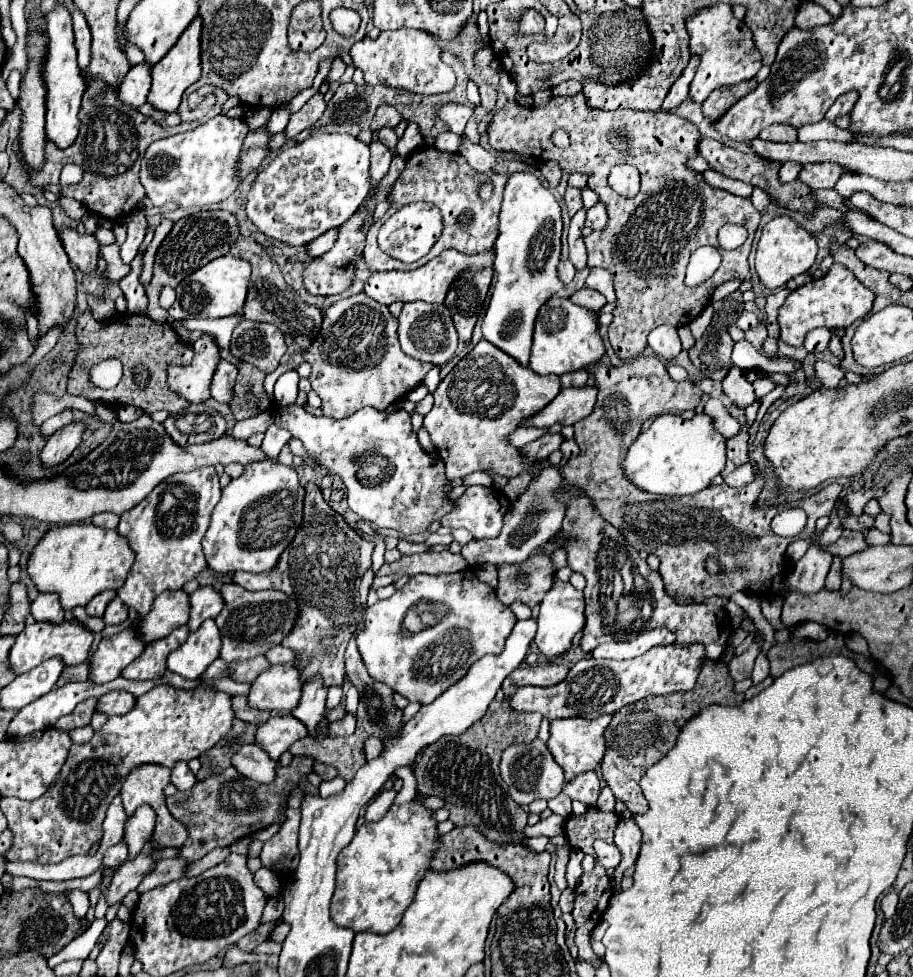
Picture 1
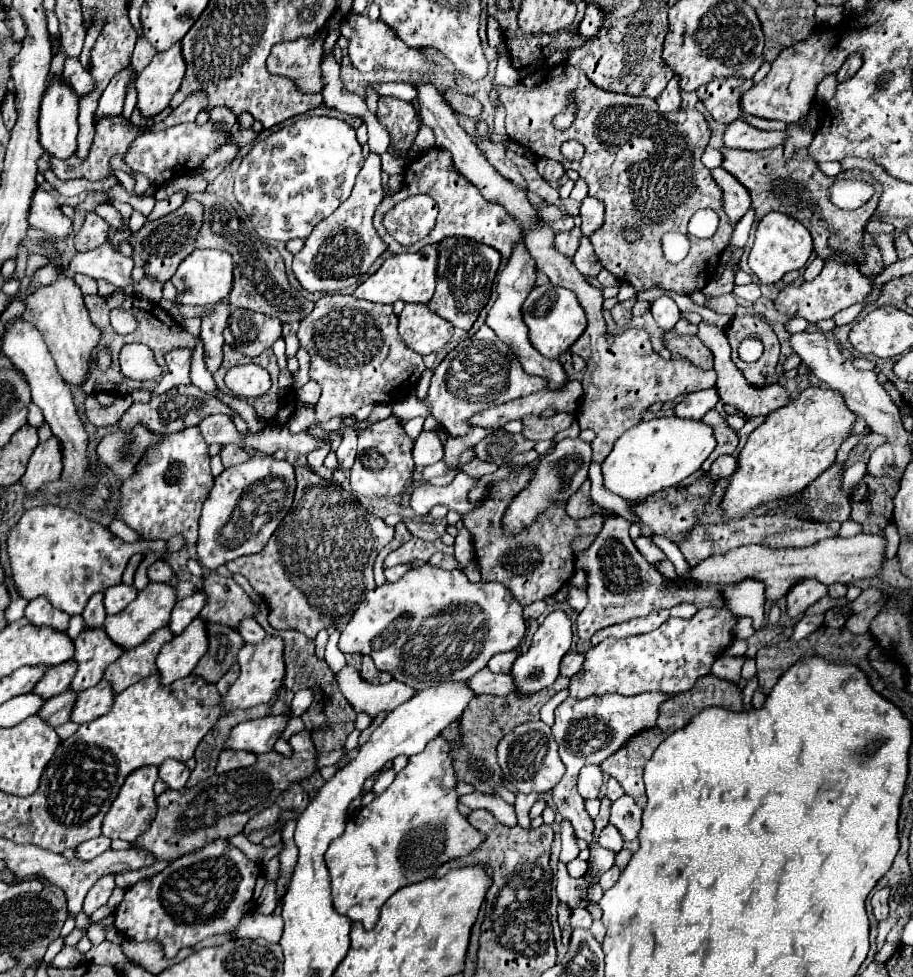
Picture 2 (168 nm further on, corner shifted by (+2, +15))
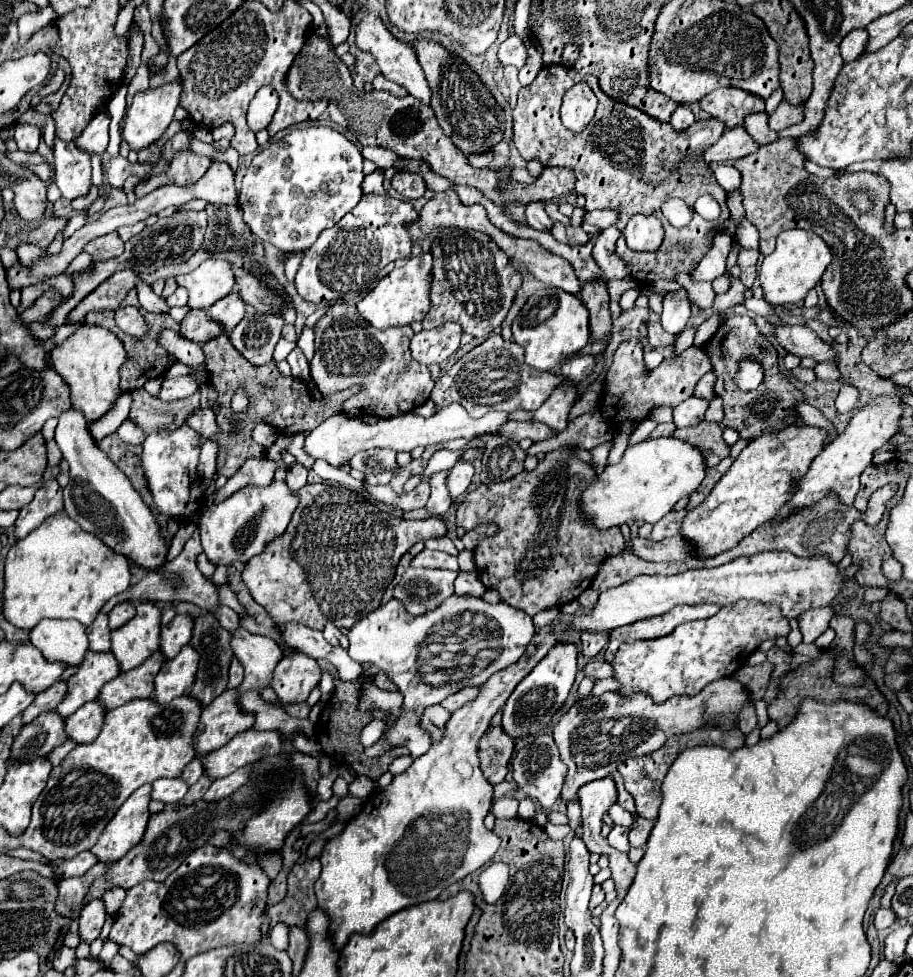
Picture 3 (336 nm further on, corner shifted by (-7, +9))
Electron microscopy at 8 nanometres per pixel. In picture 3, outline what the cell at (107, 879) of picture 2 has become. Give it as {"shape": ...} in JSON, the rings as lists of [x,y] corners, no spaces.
{"shape":[[[94,899],[92,903],[88,903],[82,909],[82,915],[80,915],[80,921],[78,921],[80,939],[86,941],[86,943],[92,943],[100,935],[104,919],[106,919],[106,911],[104,911],[102,899]]]}

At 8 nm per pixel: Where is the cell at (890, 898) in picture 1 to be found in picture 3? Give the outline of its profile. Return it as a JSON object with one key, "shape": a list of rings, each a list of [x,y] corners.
{"shape":[[[878,909],[876,917],[874,917],[874,927],[876,927],[878,931],[882,931],[882,929],[892,927],[892,925],[894,925],[894,921],[896,921],[894,911],[890,911],[890,909]]]}

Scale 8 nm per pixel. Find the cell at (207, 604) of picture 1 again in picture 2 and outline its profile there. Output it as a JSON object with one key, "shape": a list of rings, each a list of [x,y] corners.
{"shape":[[[195,591],[193,595],[177,601],[177,605],[171,613],[171,621],[169,621],[173,635],[179,635],[201,613],[205,603],[207,603],[207,597],[205,597],[203,591]]]}

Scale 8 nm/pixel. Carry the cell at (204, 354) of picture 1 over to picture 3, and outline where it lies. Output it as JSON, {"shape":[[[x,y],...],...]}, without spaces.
{"shape":[[[182,375],[182,377],[174,377],[174,379],[164,379],[158,399],[160,401],[176,401],[176,399],[184,399],[190,397],[194,391],[198,389],[196,381],[192,375]]]}

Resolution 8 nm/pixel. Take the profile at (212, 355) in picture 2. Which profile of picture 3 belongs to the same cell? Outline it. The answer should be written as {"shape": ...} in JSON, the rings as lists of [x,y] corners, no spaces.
{"shape":[[[232,291],[224,299],[216,301],[206,313],[212,319],[220,321],[224,325],[224,331],[228,333],[228,331],[232,331],[232,327],[236,327],[240,323],[240,319],[244,317],[244,311],[246,311],[246,303],[242,301],[242,297],[236,291]]]}

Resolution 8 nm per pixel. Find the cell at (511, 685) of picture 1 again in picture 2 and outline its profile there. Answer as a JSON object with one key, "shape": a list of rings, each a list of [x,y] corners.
{"shape":[[[571,651],[565,653],[561,659],[561,665],[559,665],[559,675],[563,675],[563,677],[575,675],[581,669],[581,663],[583,663],[583,653],[571,653]]]}

